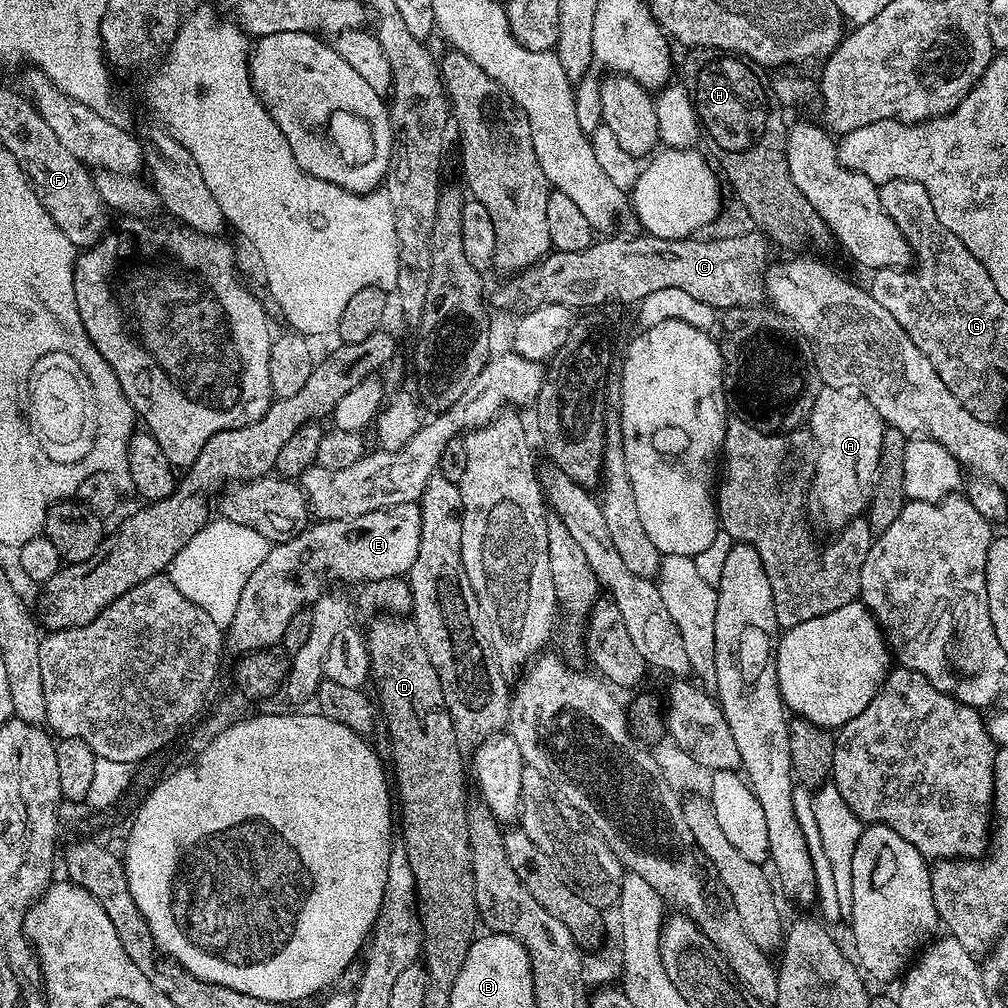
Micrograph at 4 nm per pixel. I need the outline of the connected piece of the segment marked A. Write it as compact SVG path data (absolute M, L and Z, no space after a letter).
M821 387L819 391L815 393L812 411L806 421L816 439L816 472L814 468L810 488L814 496L816 492L825 522L833 530L839 530L851 521L848 520L851 516L863 517L867 513L876 485L886 425L865 396L855 396L840 388Z

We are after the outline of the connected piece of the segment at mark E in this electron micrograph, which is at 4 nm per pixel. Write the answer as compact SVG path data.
M415 503L390 506L377 512L362 514L353 520L320 520L305 528L302 534L298 534L298 538L272 544L262 566L258 566L258 570L250 574L250 582L246 582L242 598L238 598L238 610L234 610L234 618L226 629L227 647L233 648L236 654L247 654L279 645L290 620L301 609L315 604L318 597L329 591L331 584L328 583L331 580L340 579L344 584L359 585L361 582L385 580L391 576L403 577L418 558L421 538L420 505Z

